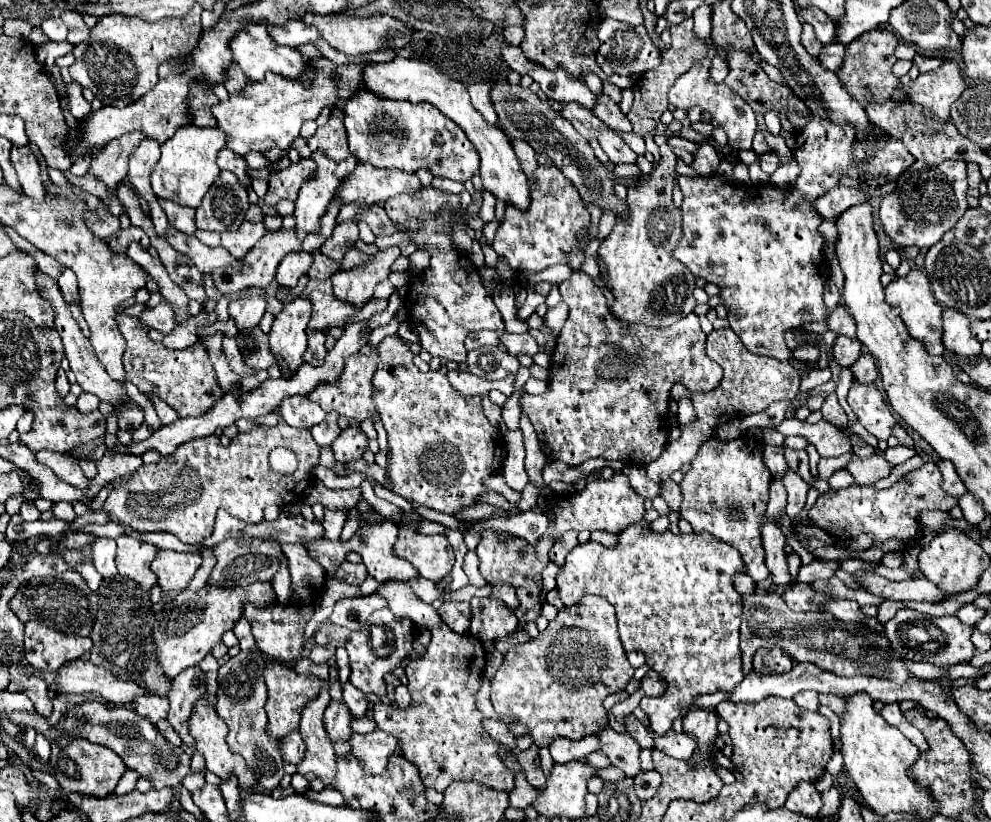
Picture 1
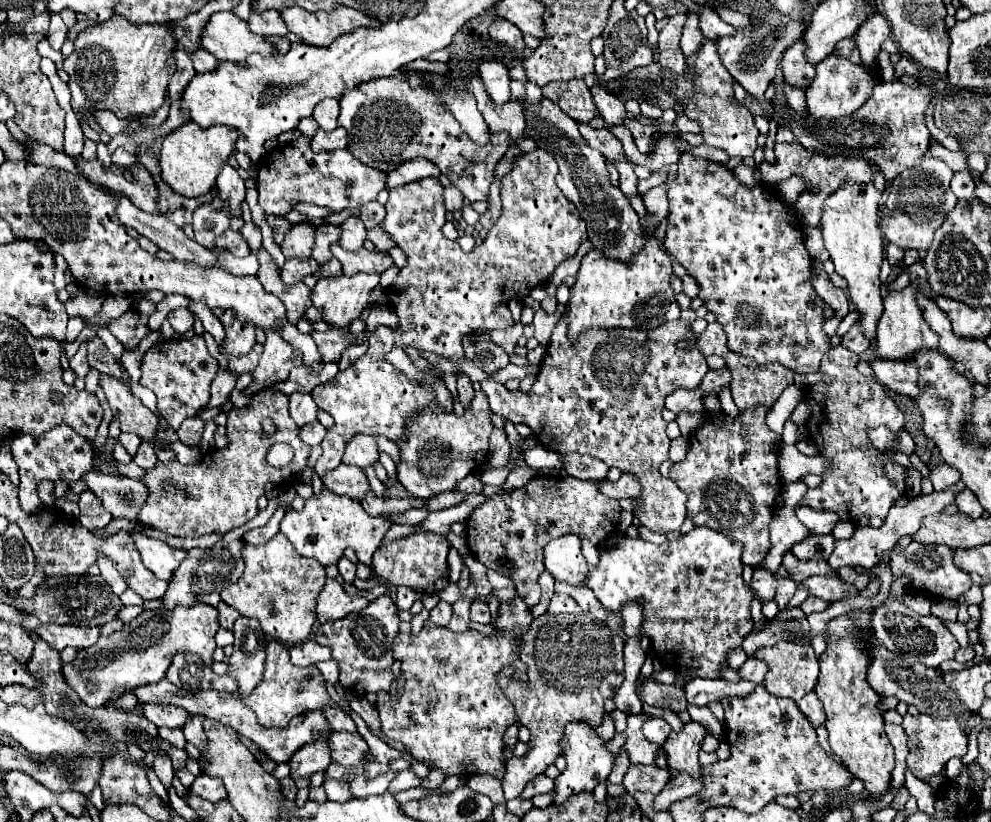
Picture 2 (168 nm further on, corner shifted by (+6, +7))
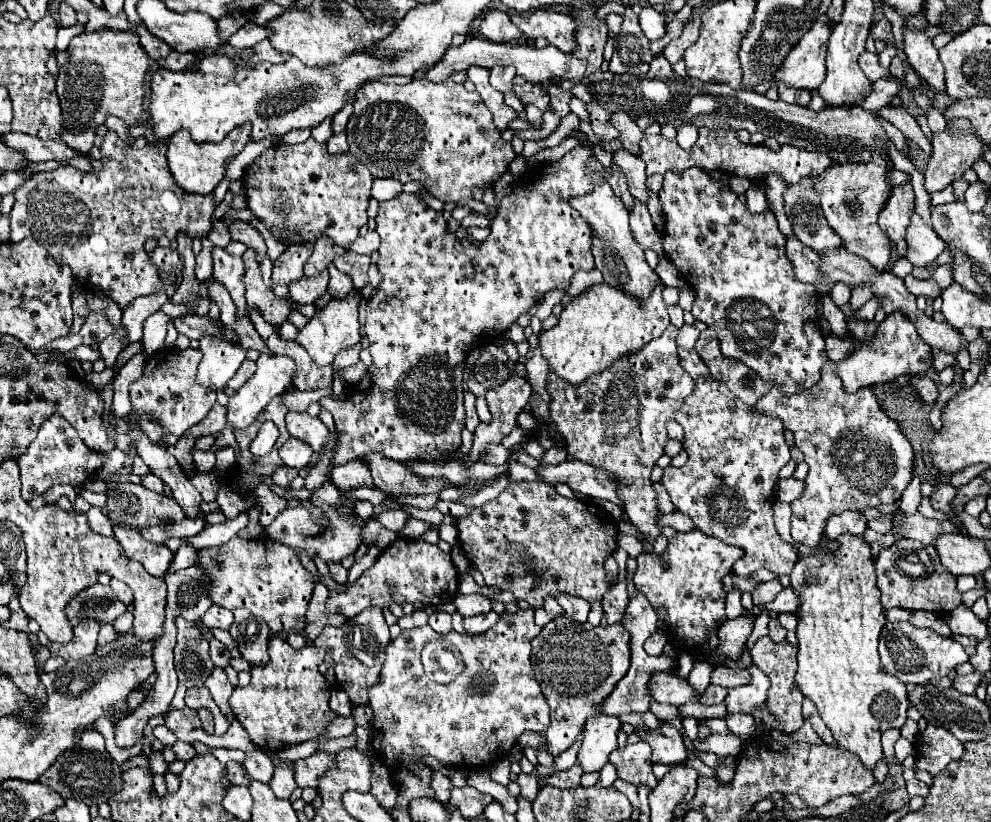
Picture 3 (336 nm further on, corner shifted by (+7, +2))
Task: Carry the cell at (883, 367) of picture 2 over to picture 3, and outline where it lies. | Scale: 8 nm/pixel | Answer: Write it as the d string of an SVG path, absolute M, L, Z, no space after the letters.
M919 375L919 377L911 377L911 387L921 395L921 399L925 403L933 403L937 399L937 385L933 383L933 379L929 379L927 375Z

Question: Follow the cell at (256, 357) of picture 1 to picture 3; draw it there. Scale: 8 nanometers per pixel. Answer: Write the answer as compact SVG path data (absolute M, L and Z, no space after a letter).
M247 359L241 367L239 367L239 371L235 373L235 377L227 383L227 387L231 387L231 389L239 389L247 379L251 379L251 375L255 373L255 369L257 369L257 365L255 365L255 361L251 361L251 359Z

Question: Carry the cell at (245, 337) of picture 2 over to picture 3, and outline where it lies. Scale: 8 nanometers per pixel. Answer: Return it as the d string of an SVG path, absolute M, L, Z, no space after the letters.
M221 335L201 339L203 359L199 363L199 383L221 389L237 373L247 357L247 349L227 341Z

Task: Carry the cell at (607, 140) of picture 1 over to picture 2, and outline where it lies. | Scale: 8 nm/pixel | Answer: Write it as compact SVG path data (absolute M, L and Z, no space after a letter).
M620 160L620 162L614 162L614 166L618 168L618 172L620 172L620 190L624 192L624 196L638 196L638 190L636 190L636 186L638 186L638 178L636 178L636 174L634 174L634 166L632 166L632 162L628 162L628 160Z

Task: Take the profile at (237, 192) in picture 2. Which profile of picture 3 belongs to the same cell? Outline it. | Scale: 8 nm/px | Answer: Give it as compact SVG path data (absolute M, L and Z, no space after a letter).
M235 219L235 221L231 221L231 225L229 225L229 233L231 233L233 241L241 241L241 243L245 243L247 247L255 249L257 255L259 255L257 261L263 261L263 255L265 255L267 247L265 247L265 241L263 241L261 233L259 233L253 225Z

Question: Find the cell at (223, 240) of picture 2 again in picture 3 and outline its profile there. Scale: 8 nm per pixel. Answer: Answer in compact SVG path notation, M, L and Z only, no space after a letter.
M215 247L213 277L227 287L227 291L231 293L231 299L237 305L239 313L245 313L245 307L247 307L243 275L245 275L243 259L239 255L227 253L227 249L223 249L223 247Z

